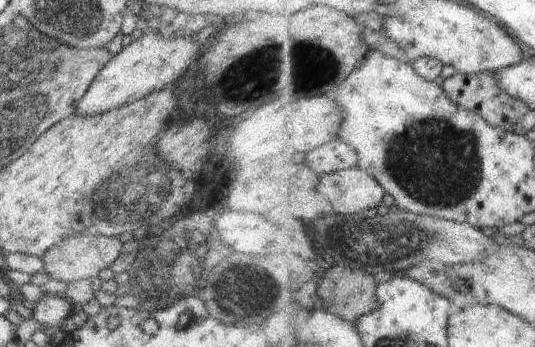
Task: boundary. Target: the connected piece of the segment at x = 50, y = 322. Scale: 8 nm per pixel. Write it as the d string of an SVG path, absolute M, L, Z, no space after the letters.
M44 293L43 297L35 303L33 319L46 331L60 329L64 321L72 315L70 303L62 296Z

